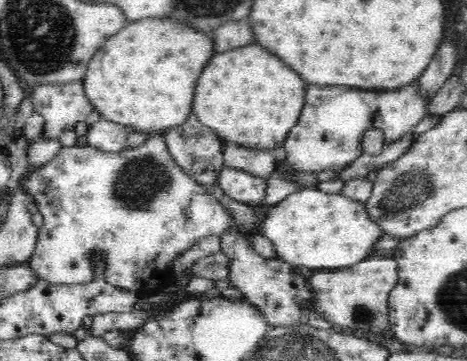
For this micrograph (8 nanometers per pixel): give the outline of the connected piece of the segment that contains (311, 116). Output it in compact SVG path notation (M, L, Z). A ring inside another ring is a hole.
M416 83L392 91L352 91L344 87L310 85L306 107L283 142L289 169L296 172L338 171L362 154L362 141L368 130L382 131L385 144L400 140L426 115L430 99L418 98Z

